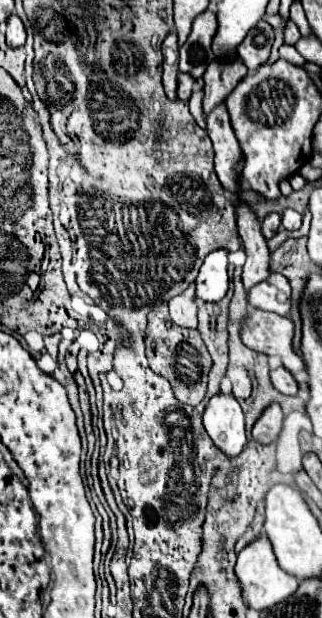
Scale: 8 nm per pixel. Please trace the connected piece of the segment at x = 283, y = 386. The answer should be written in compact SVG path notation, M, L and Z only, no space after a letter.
M278 367L278 369L272 369L270 371L270 379L272 379L272 385L284 393L284 395L296 395L298 393L298 385L292 377L290 371L286 371L284 367Z

